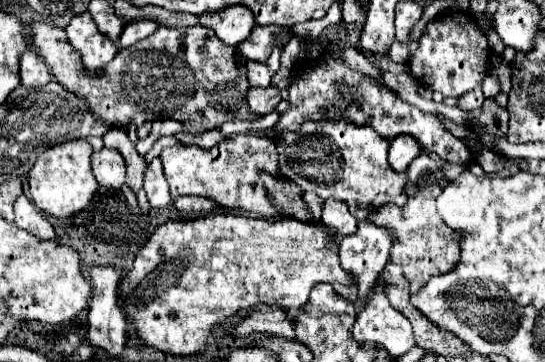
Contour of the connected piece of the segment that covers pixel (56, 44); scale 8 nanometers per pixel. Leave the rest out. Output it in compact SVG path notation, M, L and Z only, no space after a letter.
M32 22L28 32L30 44L36 48L36 54L46 60L54 78L70 92L86 100L92 114L106 124L142 126L144 122L154 122L158 118L174 118L190 126L194 132L204 132L220 128L230 120L256 120L258 116L250 114L246 92L248 80L246 70L236 70L236 64L244 64L242 56L232 52L234 70L220 70L220 54L216 54L216 70L168 70L164 42L156 44L156 34L146 42L136 42L130 48L118 52L118 56L104 68L104 74L98 78L84 76L80 72L80 56L62 56L62 48L70 48L66 32L58 26L44 22Z

